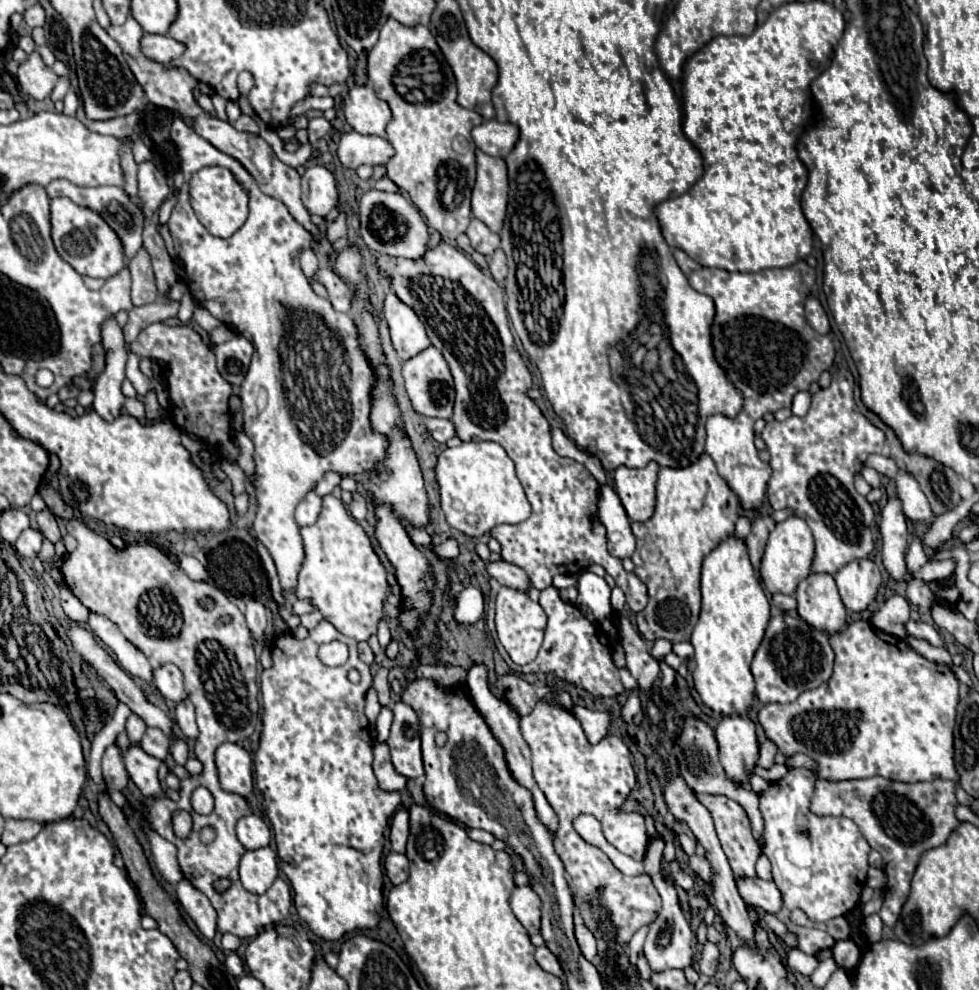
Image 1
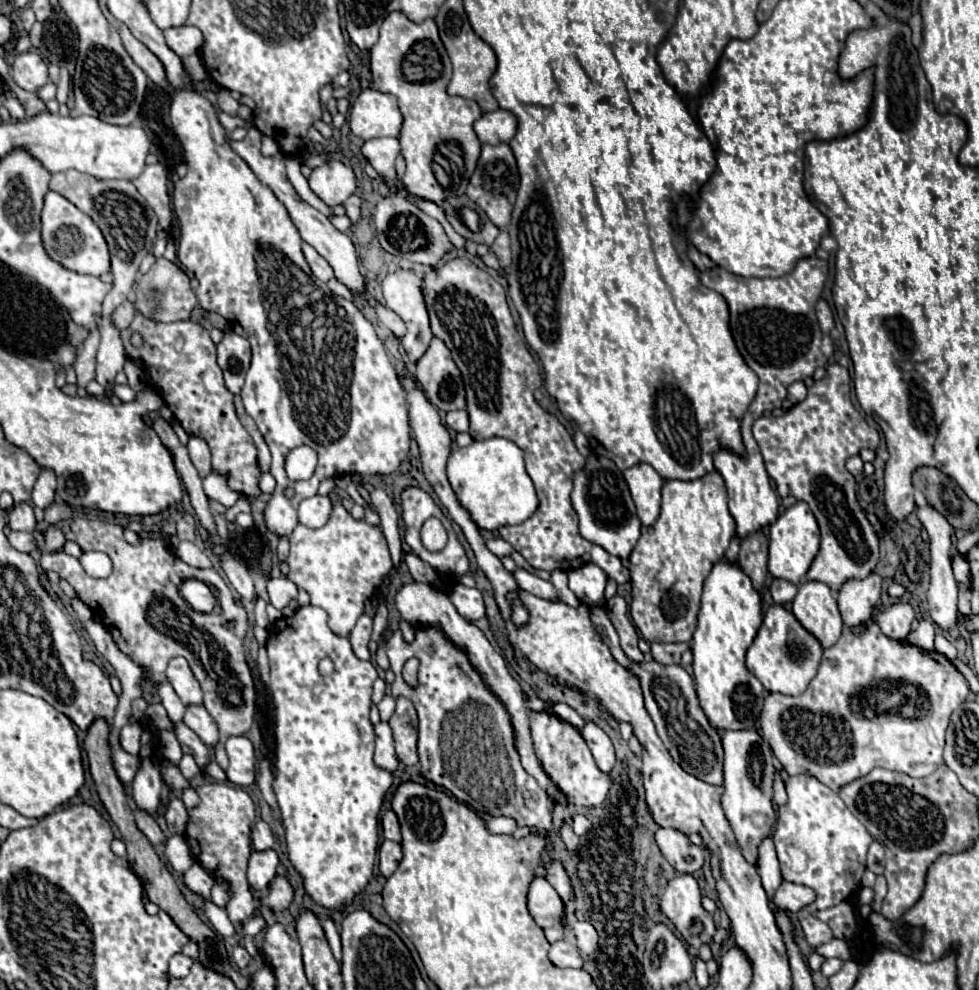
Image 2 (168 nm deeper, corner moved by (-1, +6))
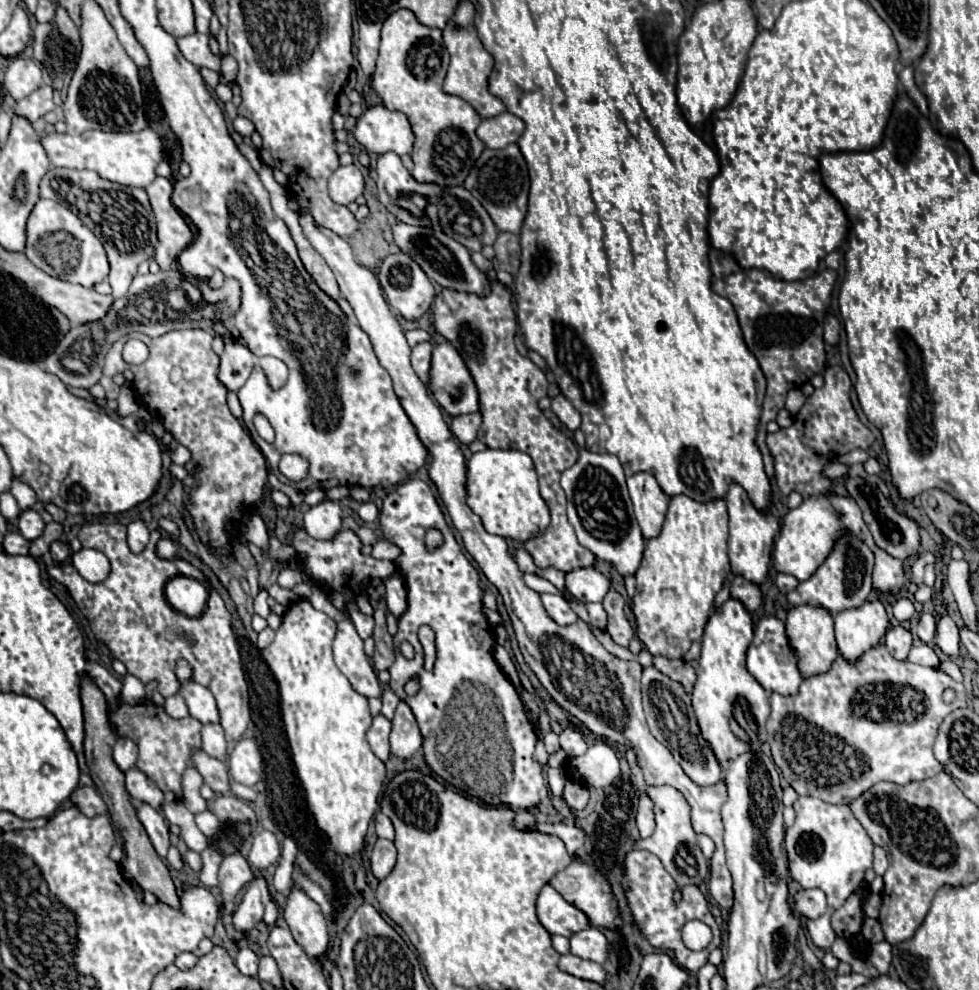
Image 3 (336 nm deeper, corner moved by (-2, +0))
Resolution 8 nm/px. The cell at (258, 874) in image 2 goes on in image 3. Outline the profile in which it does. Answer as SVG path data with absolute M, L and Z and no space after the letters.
M255 878L233 912L233 928L243 932L245 938L249 938L249 932L257 928L257 924L261 922L267 902L269 902L267 882L263 878Z

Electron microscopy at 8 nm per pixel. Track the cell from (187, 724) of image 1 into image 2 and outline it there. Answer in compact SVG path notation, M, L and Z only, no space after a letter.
M188 706L184 714L184 724L192 728L206 746L214 746L218 742L216 724L204 706Z

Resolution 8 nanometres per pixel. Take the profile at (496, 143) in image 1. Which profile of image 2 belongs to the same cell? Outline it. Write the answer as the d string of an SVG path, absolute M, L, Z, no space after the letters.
M494 110L486 112L480 120L474 122L474 132L478 134L482 144L502 144L510 142L512 136L516 134L516 116L506 110Z

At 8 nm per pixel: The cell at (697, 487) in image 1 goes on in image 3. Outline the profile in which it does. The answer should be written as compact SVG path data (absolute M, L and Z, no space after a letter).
M683 494L671 498L663 530L657 538L647 540L641 566L635 574L637 594L635 594L633 614L635 614L635 624L637 624L637 636L653 656L683 658L691 642L703 636L707 618L713 614L715 594L723 588L723 582L731 574L729 558L727 558L727 538L729 538L729 532L727 532L725 500L699 504Z

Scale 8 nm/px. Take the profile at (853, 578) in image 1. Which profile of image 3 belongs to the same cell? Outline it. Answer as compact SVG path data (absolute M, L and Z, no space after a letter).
M879 600L865 602L857 610L835 614L835 638L839 654L857 662L871 646L877 646L889 628L887 612Z

